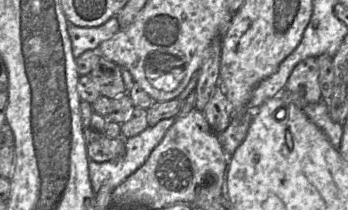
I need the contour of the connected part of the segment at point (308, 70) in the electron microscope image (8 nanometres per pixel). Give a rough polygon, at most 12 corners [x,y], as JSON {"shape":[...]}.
{"shape":[[317,58],[294,67],[284,90],[322,100]]}

